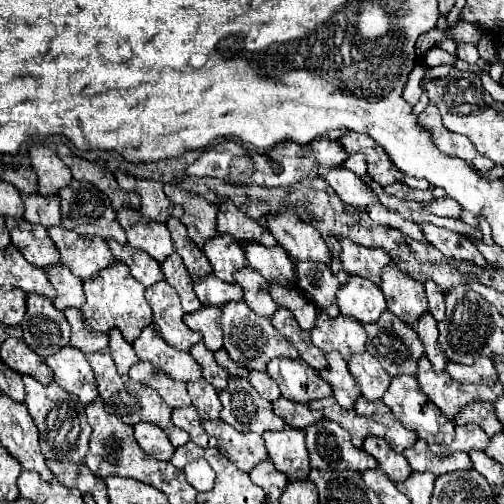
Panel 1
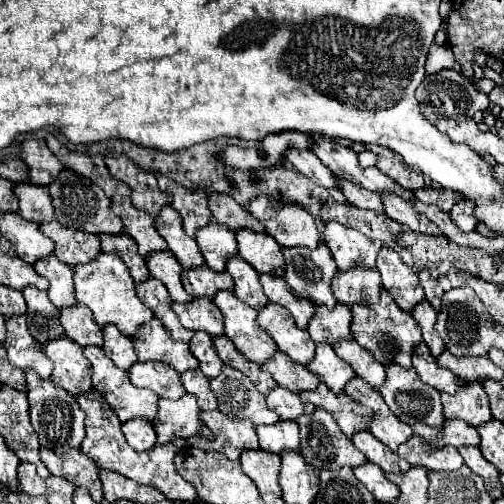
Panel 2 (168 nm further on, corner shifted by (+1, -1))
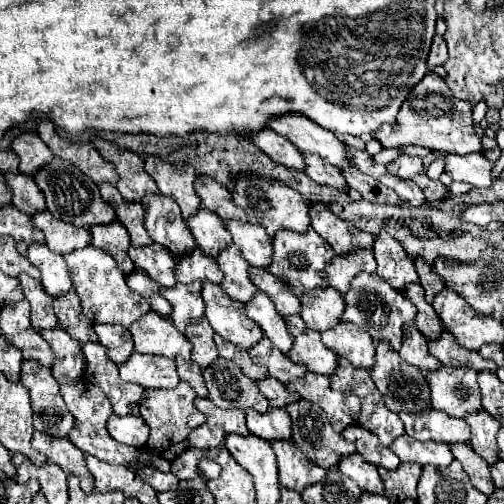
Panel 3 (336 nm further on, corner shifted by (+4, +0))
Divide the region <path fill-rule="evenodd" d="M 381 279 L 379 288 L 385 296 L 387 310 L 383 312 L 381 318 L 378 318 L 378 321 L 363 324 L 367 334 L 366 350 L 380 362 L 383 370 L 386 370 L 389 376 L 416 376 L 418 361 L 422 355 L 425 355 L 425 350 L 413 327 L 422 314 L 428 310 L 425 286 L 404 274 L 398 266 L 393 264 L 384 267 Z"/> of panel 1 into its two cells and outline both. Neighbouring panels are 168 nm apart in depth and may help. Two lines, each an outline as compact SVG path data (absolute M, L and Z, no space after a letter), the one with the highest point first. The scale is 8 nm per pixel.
M393 264L384 267L381 279L379 288L385 296L387 309L407 326L414 327L428 310L425 286Z
M388 309L383 312L378 321L363 324L363 326L367 334L366 350L380 362L383 370L386 370L389 376L416 376L418 361L420 361L422 355L425 355L425 350L423 350L422 342L420 342L413 327L407 326Z

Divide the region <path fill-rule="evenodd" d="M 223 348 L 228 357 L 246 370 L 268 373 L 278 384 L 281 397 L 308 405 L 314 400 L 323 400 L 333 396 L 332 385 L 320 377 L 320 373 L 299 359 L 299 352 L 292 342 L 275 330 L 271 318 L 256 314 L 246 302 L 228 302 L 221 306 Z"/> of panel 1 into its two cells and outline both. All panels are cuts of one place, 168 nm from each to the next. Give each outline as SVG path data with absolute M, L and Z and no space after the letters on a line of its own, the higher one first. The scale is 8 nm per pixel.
M228 302L221 306L221 323L224 350L229 358L246 370L267 373L268 362L273 358L299 359L299 352L292 342L275 330L271 318L259 316L246 302Z
M273 358L268 362L267 373L278 384L281 397L291 400L291 402L308 405L314 400L323 400L333 396L332 385L325 382L320 377L320 373L308 366L302 359Z

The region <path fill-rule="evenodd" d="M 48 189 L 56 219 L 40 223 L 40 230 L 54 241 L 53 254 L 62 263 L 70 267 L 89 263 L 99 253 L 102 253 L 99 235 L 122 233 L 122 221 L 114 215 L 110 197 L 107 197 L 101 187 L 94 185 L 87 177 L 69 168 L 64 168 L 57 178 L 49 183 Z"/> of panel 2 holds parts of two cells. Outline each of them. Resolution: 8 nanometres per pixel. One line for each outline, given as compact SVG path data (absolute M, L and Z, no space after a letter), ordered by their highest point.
M64 168L57 178L49 183L48 189L56 221L59 221L63 227L88 231L98 236L102 233L112 235L122 233L122 221L121 218L114 215L110 197L107 197L101 187L94 185L87 177L83 177L69 168Z
M56 219L40 223L40 230L54 241L55 257L70 267L89 263L102 253L98 235L63 227Z

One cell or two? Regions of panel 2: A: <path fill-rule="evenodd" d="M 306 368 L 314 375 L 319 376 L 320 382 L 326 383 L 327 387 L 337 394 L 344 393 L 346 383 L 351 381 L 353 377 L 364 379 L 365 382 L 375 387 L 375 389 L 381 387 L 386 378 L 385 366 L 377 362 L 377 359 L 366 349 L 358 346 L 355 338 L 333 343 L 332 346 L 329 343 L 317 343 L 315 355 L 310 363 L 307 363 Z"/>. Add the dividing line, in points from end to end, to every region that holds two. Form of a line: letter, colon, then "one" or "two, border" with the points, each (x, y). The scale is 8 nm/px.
A: two, border (332, 346), (332, 350), (349, 365), (356, 376)

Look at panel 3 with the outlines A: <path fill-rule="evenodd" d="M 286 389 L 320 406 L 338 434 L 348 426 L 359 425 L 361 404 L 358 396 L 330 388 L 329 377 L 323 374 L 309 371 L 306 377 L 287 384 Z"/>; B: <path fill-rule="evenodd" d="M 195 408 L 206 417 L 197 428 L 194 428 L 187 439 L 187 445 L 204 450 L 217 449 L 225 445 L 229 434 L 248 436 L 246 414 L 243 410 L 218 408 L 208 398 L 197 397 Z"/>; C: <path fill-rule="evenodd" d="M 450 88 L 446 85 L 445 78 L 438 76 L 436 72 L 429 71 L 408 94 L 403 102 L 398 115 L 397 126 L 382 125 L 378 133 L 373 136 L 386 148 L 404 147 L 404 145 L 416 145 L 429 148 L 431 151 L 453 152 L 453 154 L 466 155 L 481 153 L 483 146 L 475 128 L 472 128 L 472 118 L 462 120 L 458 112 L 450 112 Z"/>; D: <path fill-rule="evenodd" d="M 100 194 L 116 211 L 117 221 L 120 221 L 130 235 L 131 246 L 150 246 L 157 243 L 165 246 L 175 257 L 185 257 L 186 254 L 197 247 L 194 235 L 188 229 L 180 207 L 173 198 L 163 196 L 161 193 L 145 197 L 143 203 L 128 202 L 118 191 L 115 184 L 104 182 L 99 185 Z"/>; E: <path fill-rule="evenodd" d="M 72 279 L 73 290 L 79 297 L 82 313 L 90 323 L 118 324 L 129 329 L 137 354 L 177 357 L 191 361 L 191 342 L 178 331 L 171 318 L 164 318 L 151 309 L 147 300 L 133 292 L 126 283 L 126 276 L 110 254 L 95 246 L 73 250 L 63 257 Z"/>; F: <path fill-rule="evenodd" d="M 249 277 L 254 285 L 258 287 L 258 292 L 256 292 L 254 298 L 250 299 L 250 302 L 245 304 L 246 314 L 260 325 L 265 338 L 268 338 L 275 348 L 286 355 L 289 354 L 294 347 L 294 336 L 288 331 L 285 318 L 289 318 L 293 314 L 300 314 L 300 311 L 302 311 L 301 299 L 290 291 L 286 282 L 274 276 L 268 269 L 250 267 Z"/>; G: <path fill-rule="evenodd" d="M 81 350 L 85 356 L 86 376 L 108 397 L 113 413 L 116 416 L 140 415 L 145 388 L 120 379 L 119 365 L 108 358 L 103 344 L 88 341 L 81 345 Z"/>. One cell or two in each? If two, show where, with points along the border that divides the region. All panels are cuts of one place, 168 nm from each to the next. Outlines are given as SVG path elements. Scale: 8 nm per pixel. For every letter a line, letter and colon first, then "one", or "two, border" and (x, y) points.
A: one
B: one
C: one
D: two, border (143, 203), (143, 225), (153, 242)
E: two, border (151, 309), (139, 317), (129, 329)
F: two, border (258, 291), (261, 290), (269, 298), (275, 309), (284, 319)
G: one

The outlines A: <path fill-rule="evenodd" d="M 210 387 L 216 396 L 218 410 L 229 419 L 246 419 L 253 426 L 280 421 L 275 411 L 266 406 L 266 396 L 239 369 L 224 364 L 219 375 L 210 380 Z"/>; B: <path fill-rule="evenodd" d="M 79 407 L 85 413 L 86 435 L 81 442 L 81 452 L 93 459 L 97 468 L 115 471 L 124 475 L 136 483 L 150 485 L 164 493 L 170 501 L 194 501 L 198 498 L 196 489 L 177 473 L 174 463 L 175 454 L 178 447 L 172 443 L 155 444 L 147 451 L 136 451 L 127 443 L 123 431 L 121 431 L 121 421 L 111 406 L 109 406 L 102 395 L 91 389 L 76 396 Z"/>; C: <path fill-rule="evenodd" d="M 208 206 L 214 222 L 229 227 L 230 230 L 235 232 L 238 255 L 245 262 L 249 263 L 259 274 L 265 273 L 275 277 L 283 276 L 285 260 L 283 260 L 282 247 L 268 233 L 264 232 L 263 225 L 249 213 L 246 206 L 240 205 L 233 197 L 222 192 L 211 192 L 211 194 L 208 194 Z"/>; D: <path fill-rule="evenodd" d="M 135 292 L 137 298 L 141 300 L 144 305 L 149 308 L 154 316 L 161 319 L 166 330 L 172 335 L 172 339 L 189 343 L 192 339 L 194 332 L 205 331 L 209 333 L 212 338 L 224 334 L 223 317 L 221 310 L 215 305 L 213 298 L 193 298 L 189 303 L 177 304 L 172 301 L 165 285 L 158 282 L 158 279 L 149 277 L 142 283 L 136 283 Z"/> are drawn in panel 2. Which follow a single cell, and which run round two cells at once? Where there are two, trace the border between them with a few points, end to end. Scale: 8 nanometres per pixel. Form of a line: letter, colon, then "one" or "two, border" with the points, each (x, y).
A: one
B: one
C: two, border (235, 232), (241, 227), (263, 232)
D: two, border (173, 302), (171, 305), (172, 309), (179, 321), (186, 328), (194, 331)

